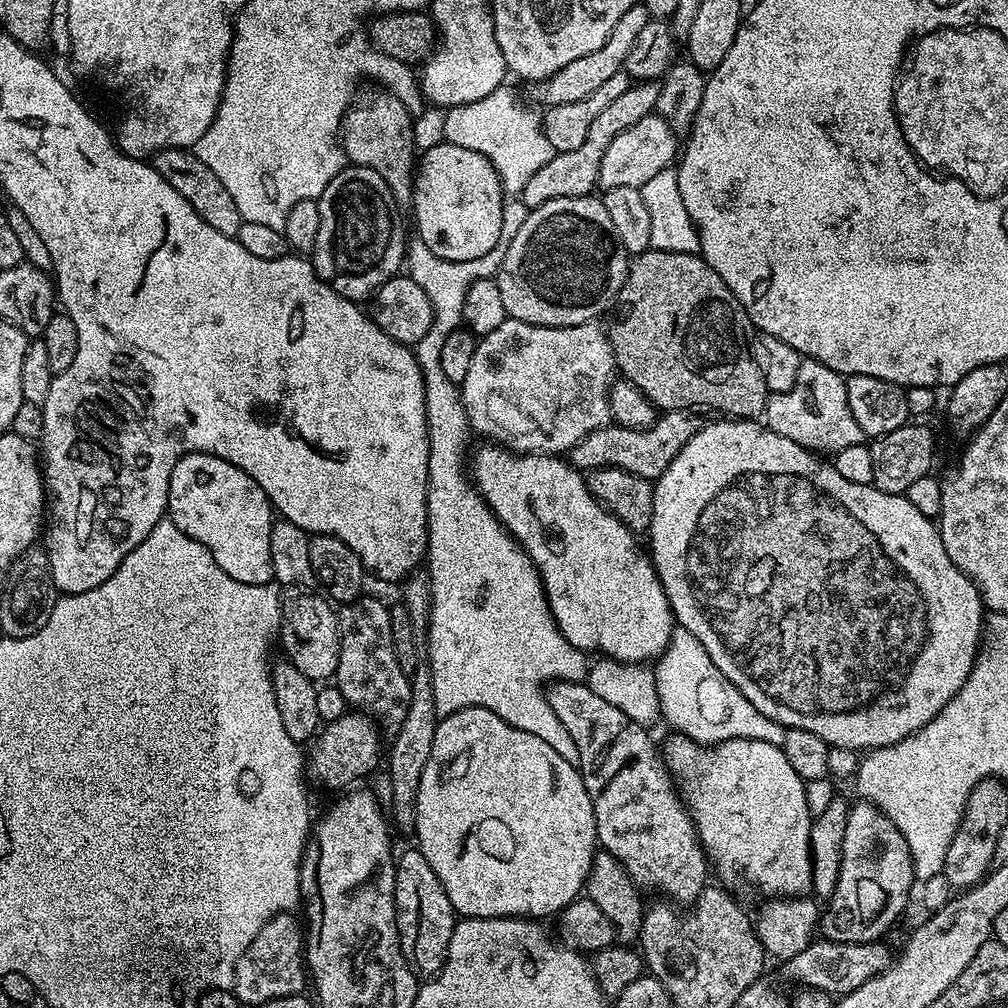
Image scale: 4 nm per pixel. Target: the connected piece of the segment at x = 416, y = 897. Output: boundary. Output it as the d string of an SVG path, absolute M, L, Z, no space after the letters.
M412 846L409 852L404 852L395 857L396 873L394 874L394 906L396 907L396 929L400 935L400 949L404 952L409 966L420 978L431 978L444 966L448 958L450 938L454 934L454 926L457 922L456 911L452 908L450 898L446 898L446 890L442 882L438 882L438 874L426 862L426 858L420 853L419 847Z

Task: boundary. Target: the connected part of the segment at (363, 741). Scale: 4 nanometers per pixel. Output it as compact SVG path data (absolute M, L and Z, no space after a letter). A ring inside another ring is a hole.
M355 710L345 712L344 716L335 720L333 724L324 724L322 731L315 737L311 745L312 753L309 751L306 756L307 775L311 779L313 776L324 788L344 790L355 785L352 784L355 780L370 775L379 764L381 767L380 735L381 729L372 717Z

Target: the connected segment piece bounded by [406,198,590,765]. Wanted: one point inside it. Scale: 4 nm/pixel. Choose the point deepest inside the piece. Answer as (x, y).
(492, 642)

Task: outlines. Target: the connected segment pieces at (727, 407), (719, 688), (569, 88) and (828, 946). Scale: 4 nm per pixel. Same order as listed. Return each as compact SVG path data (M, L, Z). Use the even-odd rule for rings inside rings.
M652 248L635 257L629 263L628 276L624 279L624 284L620 287L620 292L614 301L614 313L616 321L612 324L612 332L607 333L608 343L612 345L612 357L616 359L616 366L619 375L625 380L629 380L635 388L642 390L646 398L658 410L671 410L674 408L691 408L693 410L709 410L717 408L717 413L727 414L732 418L756 418L768 407L769 390L766 386L766 378L762 378L762 370L758 370L758 362L752 360L752 337L754 335L754 325L752 319L746 314L746 310L738 302L738 298L718 278L714 269L704 261L704 257L694 253L674 253L666 250Z
M673 627L670 642L660 659L655 661L654 671L663 722L673 724L676 727L673 729L691 740L705 746L715 746L727 740L757 740L783 745L785 728L766 718L754 702L747 700L742 690L738 690L718 666L714 666L702 642L684 628Z
M638 2L634 6L630 6L630 10L626 10L626 14L622 14L622 18L618 18L618 22L614 22L612 37L602 47L598 50L590 50L590 54L582 54L582 58L577 58L574 62L562 66L562 70L558 70L558 74L545 80L535 81L535 103L549 109L554 106L566 106L566 102L582 102L582 98L594 94L594 90L598 90L598 86L603 86L613 74L622 71L630 50L634 50L634 42L638 42L638 34L642 34L649 18L644 3Z
M816 938L806 946L806 950L802 950L802 954L794 954L794 958L783 961L779 967L781 974L788 980L797 980L797 985L831 992L833 997L839 998L858 990L858 986L882 974L893 963L894 952L884 942L835 944L832 940Z

